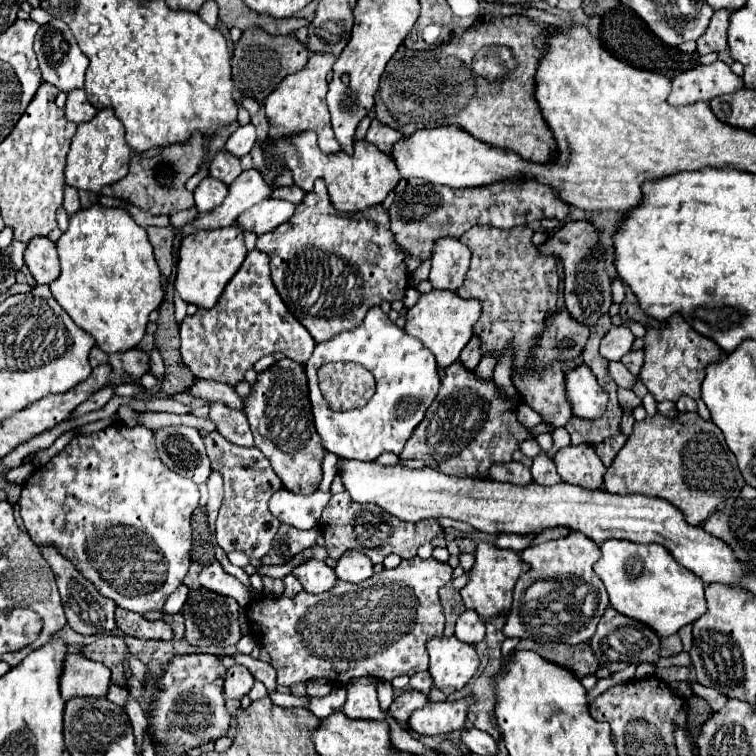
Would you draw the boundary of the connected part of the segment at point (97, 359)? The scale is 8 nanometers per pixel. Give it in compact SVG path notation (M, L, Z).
M95 346L89 352L89 362L91 362L91 366L99 366L99 364L111 366L111 376L107 382L109 386L127 384L127 382L139 384L139 378L149 372L149 356L137 348L131 352L107 354Z

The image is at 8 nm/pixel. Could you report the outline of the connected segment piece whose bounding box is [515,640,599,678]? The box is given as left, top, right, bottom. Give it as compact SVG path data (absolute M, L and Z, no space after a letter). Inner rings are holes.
M521 640L515 646L515 650L533 650L543 660L567 668L577 678L583 678L587 674L595 674L595 670L599 668L599 664L597 664L597 660L595 660L589 644L569 646L569 644L553 644L553 642L537 644L533 640Z

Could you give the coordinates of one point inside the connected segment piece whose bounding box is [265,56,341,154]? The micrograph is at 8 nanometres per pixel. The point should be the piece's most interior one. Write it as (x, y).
(298, 104)

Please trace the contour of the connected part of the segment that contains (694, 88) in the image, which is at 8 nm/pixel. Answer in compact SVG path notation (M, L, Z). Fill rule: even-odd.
M713 62L711 66L695 66L673 78L673 90L667 98L673 106L709 102L723 94L733 94L743 88L743 78L731 72L725 62Z

